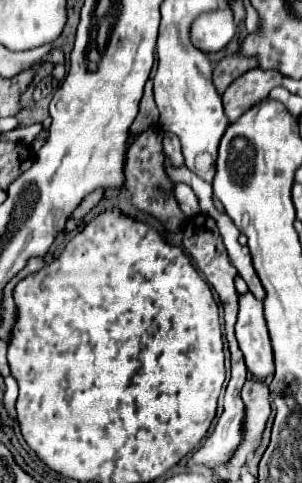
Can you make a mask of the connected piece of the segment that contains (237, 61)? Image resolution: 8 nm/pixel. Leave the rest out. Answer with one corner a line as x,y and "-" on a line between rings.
227,55
223,57
217,65
215,65
215,71
213,71
213,83
215,83
215,89
219,95
225,93
225,89
237,79
241,77
243,73
247,73
249,69
255,69
257,63
255,59
243,59
239,55

